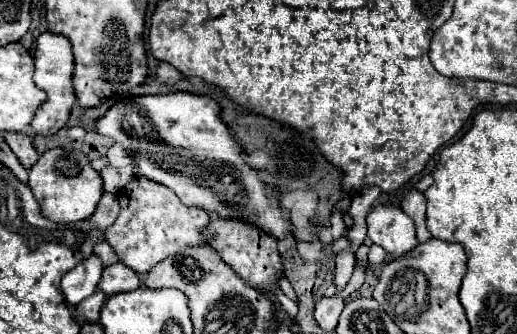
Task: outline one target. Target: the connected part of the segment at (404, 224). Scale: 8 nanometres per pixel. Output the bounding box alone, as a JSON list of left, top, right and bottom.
[366,206,416,260]

